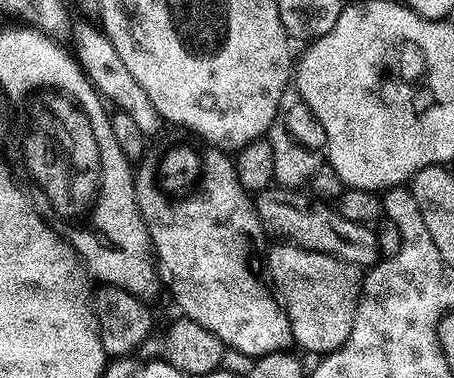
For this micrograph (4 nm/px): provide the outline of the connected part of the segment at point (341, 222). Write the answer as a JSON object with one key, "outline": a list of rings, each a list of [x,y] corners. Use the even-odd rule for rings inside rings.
{"outline":[[[272,185],[254,196],[255,212],[260,228],[279,241],[295,244],[317,253],[332,255],[346,263],[374,265],[379,262],[379,243],[375,231],[368,224],[349,221],[330,202],[324,201],[303,189]]]}

